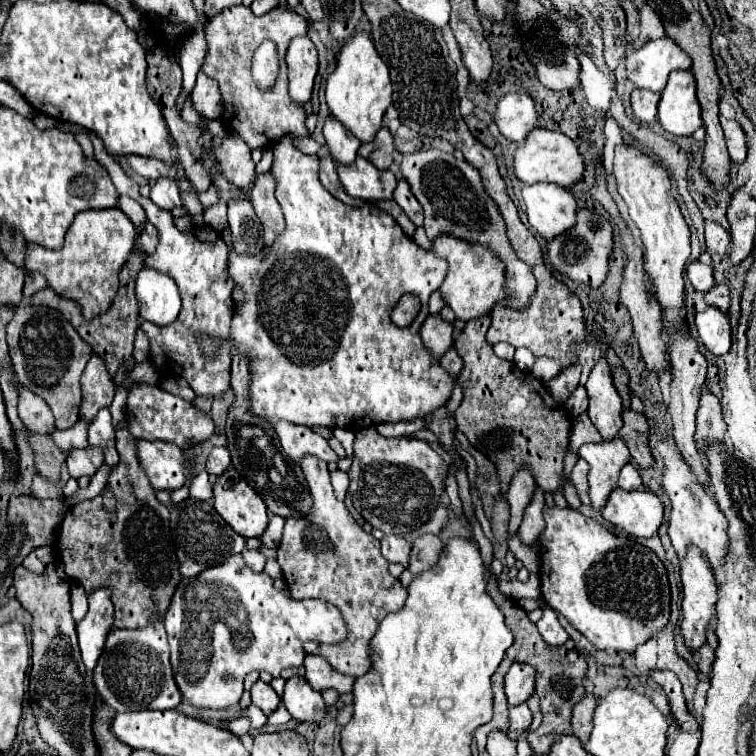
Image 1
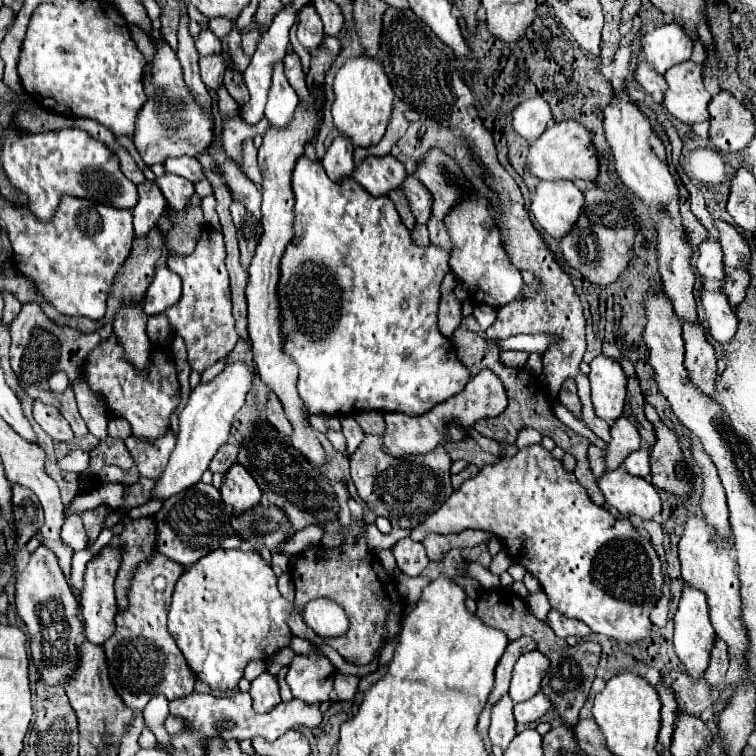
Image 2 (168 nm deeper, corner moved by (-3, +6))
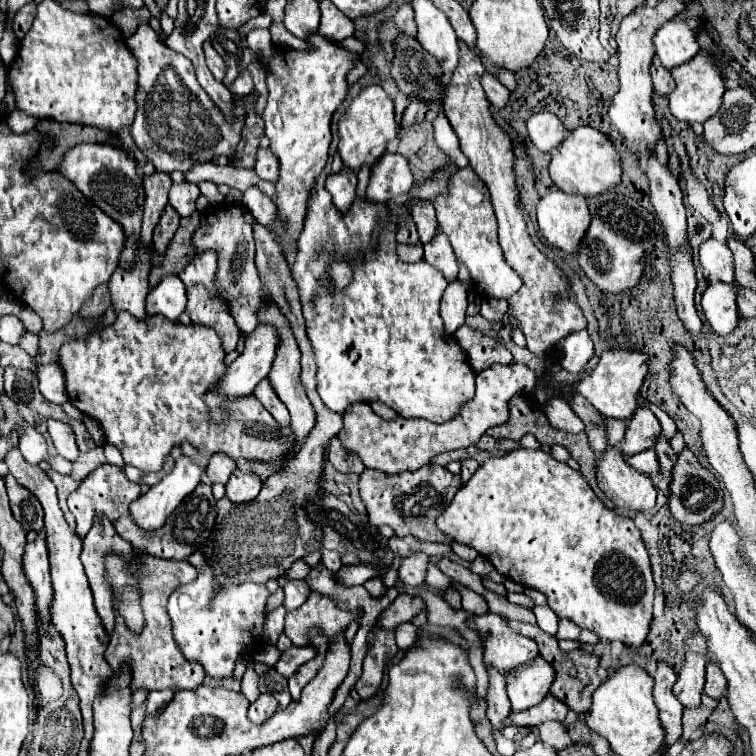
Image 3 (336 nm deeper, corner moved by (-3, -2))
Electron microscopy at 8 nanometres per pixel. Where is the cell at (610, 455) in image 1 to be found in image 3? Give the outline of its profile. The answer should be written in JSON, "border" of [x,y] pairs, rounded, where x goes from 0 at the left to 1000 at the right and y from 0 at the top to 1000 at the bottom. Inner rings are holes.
{"border":[[[844,538],[839,552],[831,557],[828,578],[820,589],[820,594],[825,597],[825,602],[841,602],[847,597],[854,597],[854,594],[865,591],[873,570],[876,570],[876,565],[873,565],[873,557],[868,554],[868,549],[857,538]]]}

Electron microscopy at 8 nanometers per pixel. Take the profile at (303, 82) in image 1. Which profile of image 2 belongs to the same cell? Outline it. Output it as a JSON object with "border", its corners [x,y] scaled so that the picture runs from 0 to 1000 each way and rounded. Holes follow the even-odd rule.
{"border":[[[405,7],[399,9],[397,15],[397,30],[394,30],[394,54],[399,57],[399,62],[413,70],[423,62],[423,54],[426,54],[426,28],[423,22],[418,20],[415,9],[413,7]]]}

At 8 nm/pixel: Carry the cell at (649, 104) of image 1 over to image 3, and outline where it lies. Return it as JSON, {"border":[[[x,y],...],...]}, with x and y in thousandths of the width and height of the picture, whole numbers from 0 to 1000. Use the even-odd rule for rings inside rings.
{"border":[[[865,78],[862,89],[860,89],[860,99],[862,99],[865,120],[873,126],[886,126],[886,120],[892,118],[892,104],[889,104],[886,94],[873,83],[873,78]]]}

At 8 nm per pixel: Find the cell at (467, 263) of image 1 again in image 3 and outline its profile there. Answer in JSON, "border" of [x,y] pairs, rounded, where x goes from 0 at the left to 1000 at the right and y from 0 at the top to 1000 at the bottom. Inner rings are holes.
{"border":[[[619,221],[606,224],[595,237],[595,255],[582,258],[574,266],[582,303],[598,321],[598,329],[606,345],[616,348],[624,374],[638,393],[667,393],[672,396],[690,380],[690,369],[683,366],[683,358],[672,353],[667,335],[659,324],[659,295],[648,269],[646,247],[635,242],[635,234]]]}

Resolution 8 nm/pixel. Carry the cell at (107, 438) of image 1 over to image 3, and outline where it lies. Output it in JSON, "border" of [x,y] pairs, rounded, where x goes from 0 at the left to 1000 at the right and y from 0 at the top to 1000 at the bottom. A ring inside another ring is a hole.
{"border":[[[132,615],[124,620],[108,639],[106,644],[90,655],[90,673],[101,684],[101,705],[103,710],[111,710],[116,700],[122,697],[122,684],[124,679],[138,679],[146,689],[156,687],[159,681],[169,679],[169,668],[185,657],[185,642],[175,639],[167,634],[164,623],[159,623],[151,615]]]}

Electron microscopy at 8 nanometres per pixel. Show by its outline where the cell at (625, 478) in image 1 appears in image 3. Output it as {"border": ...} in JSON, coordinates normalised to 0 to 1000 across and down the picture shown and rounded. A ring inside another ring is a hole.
{"border":[[[865,594],[841,599],[841,602],[836,602],[836,604],[828,604],[828,610],[831,610],[839,620],[844,620],[844,623],[860,628],[860,631],[868,631],[868,628],[873,626],[870,604],[868,604],[868,597],[865,597]]]}

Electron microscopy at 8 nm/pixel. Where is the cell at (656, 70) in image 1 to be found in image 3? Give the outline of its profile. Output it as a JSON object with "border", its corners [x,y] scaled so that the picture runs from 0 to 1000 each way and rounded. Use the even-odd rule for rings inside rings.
{"border":[[[889,25],[878,33],[873,33],[868,41],[865,57],[868,57],[868,73],[884,91],[892,91],[892,89],[907,83],[921,70],[926,70],[921,44],[902,25]]]}

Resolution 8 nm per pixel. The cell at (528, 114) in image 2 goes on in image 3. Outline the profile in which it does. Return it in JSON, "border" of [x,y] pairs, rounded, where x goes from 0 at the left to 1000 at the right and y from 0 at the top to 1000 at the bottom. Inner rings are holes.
{"border":[[[714,147],[714,149],[704,152],[696,160],[696,168],[698,168],[701,187],[717,202],[728,202],[735,194],[741,194],[741,187],[746,187],[751,179],[743,160],[733,149],[725,149],[725,147]]]}

